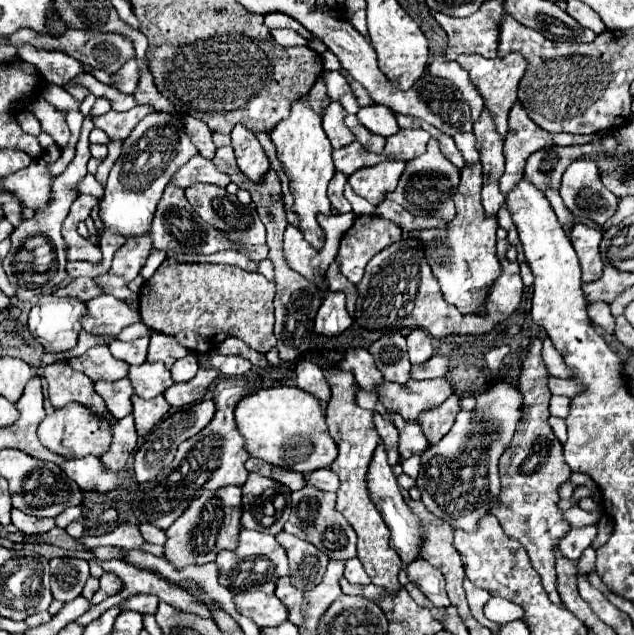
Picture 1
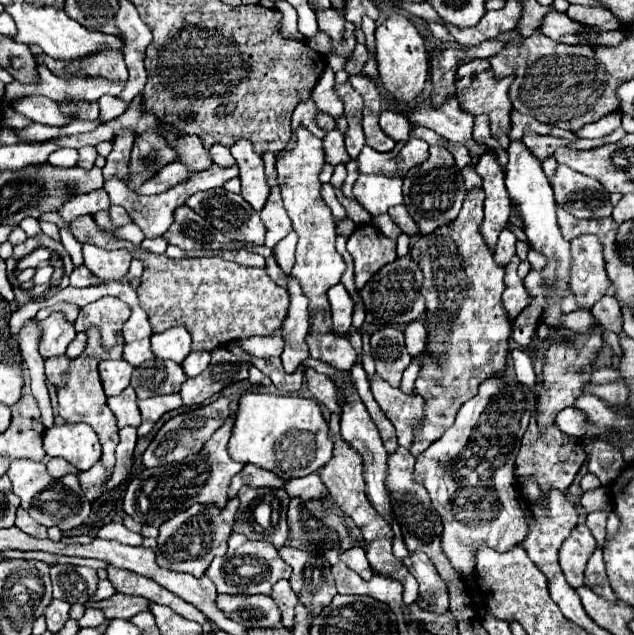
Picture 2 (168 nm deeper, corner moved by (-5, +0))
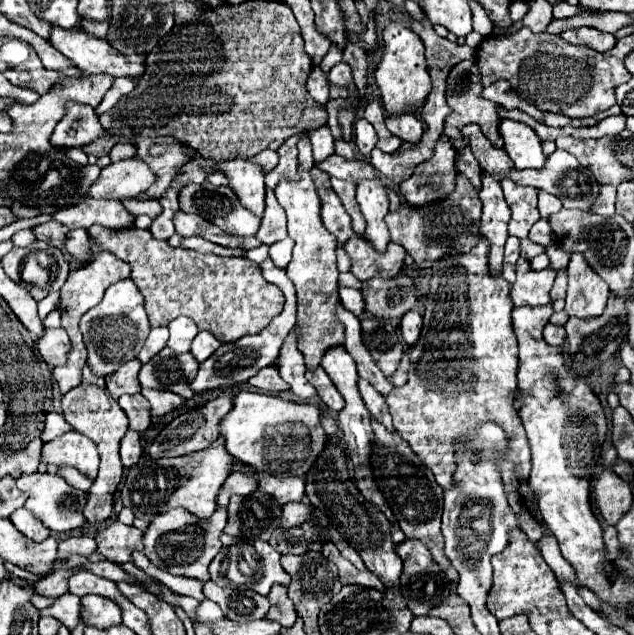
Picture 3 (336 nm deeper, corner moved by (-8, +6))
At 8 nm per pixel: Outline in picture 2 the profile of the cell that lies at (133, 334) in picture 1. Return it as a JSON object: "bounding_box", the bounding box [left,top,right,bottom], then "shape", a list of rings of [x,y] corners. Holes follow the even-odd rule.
{"bounding_box":[57,327,123,469],"shape":[[[89,327],[87,329],[87,347],[85,351],[75,357],[69,365],[69,371],[65,373],[65,385],[63,387],[57,387],[57,397],[59,397],[59,415],[65,419],[65,421],[83,421],[83,423],[89,423],[97,435],[99,435],[99,441],[103,445],[103,463],[107,469],[113,469],[113,459],[115,459],[115,447],[119,443],[119,435],[117,435],[117,421],[115,417],[111,415],[109,407],[107,407],[107,397],[103,393],[103,387],[101,387],[101,379],[99,379],[99,373],[97,373],[97,363],[101,359],[107,359],[107,357],[121,357],[123,353],[123,333],[119,331],[117,335],[117,345],[111,347],[111,351],[107,351],[101,343],[101,333],[97,327]]]}

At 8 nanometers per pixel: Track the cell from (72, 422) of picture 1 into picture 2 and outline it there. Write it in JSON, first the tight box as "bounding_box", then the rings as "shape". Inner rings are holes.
{"bounding_box":[43,423,101,471],"shape":[[[63,423],[45,431],[43,449],[51,457],[63,457],[79,471],[93,467],[101,459],[101,443],[87,423]]]}

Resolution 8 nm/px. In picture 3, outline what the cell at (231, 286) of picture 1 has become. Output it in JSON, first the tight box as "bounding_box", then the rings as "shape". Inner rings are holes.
{"bounding_box":[90,225,284,343],"shape":[[[94,225],[90,227],[90,235],[104,251],[114,253],[130,265],[130,279],[146,299],[146,313],[152,327],[166,327],[178,315],[188,315],[200,331],[214,333],[222,343],[234,343],[244,335],[260,333],[284,307],[282,291],[264,281],[258,263],[246,257],[218,257],[174,249],[168,241],[154,239],[150,231],[136,227],[114,231]]]}

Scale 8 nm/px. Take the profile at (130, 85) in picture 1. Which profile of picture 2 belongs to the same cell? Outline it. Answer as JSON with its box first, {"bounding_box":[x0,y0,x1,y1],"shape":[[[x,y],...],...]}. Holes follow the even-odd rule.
{"bounding_box":[5,67,125,103],"shape":[[[37,67],[37,81],[33,83],[19,83],[13,81],[7,85],[5,99],[9,103],[33,95],[45,95],[57,103],[69,101],[85,101],[93,103],[101,95],[119,95],[125,87],[125,81],[109,81],[105,77],[71,77],[63,79],[53,75],[47,67]]]}

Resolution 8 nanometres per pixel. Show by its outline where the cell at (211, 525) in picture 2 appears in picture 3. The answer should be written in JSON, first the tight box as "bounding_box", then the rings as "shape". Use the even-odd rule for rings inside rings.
{"bounding_box":[144,509,226,581],"shape":[[[170,509],[166,513],[156,515],[146,533],[144,533],[144,555],[160,569],[172,573],[172,575],[182,575],[182,577],[192,577],[198,581],[208,581],[208,565],[214,559],[214,555],[220,551],[220,533],[226,525],[226,509],[216,509],[212,517],[208,519],[198,519],[192,517],[190,513],[184,513],[184,509]]]}

